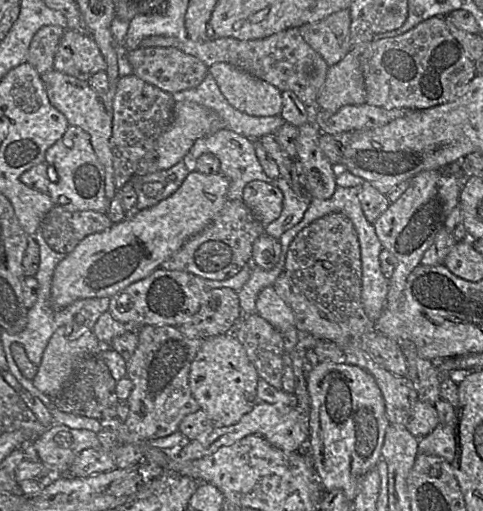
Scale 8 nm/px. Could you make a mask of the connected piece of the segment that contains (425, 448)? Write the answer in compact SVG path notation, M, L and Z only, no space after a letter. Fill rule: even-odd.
M438 423L431 433L419 438L418 452L441 457L451 464L456 454L454 428Z

